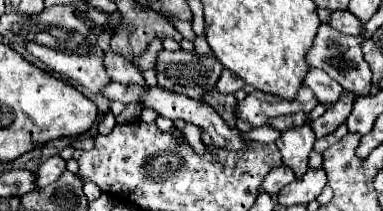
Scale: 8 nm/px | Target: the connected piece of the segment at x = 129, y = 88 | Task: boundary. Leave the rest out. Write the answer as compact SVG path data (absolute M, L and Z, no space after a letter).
M109 82L107 88L103 88L101 94L103 94L105 98L109 98L109 100L117 100L117 102L123 102L123 104L139 104L141 108L151 108L151 110L155 110L159 116L169 118L169 120L185 120L185 122L191 122L191 124L203 128L203 130L211 136L211 140L213 140L213 144L215 144L217 148L231 148L231 150L243 150L243 148L247 148L247 142L243 140L241 132L239 132L237 128L231 130L231 128L217 116L217 112L215 112L207 102L203 102L203 100L193 100L193 98L187 98L187 96L183 96L183 94L171 94L171 92L167 92L167 90L163 90L163 88L157 88L157 86L155 86L155 88L145 88L145 86L119 84L119 82Z

